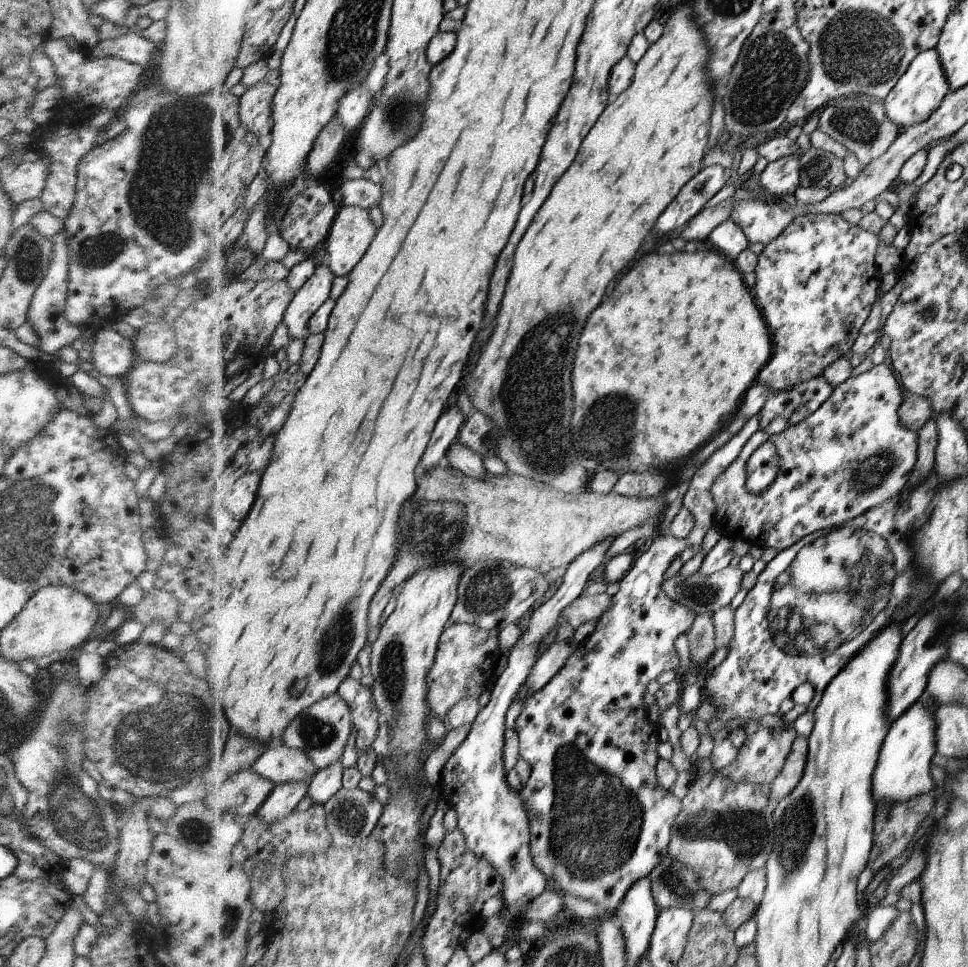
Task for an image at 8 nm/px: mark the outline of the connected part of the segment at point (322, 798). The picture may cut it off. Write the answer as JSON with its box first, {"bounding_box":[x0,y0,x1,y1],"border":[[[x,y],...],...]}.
{"bounding_box":[309,761,344,805],"border":[[[342,761],[321,769],[312,779],[309,797],[315,802],[325,805],[337,792],[344,788],[344,764]]]}

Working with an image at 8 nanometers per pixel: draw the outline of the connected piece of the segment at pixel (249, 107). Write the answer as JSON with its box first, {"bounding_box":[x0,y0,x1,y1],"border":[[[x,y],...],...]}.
{"bounding_box":[240,81,278,136],"border":[[[262,81],[241,92],[240,116],[248,130],[258,136],[272,134],[274,130],[274,105],[278,91],[278,87]]]}

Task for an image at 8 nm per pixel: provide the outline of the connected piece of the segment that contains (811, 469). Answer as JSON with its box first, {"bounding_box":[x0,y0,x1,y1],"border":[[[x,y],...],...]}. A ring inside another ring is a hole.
{"bounding_box":[711,362,918,553],"border":[[[884,362],[835,386],[830,398],[826,398],[816,412],[802,422],[789,426],[784,432],[769,435],[764,430],[756,431],[746,441],[736,460],[712,484],[711,493],[716,505],[713,526],[722,537],[732,540],[744,538],[752,545],[774,549],[779,553],[810,533],[827,533],[859,517],[868,509],[898,496],[905,490],[918,464],[918,434],[904,428],[899,417],[899,406],[903,404],[904,394],[894,370],[888,362]],[[768,441],[776,447],[781,465],[772,484],[755,495],[747,492],[746,465],[749,456]]]}

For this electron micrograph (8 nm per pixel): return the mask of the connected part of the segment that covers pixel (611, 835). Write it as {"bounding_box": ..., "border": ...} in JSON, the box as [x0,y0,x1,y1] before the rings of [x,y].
{"bounding_box":[516,532,696,911],"border":[[[670,532],[663,534],[657,533],[656,536],[648,542],[647,546],[637,553],[637,557],[630,567],[630,570],[619,582],[619,590],[612,597],[611,608],[599,618],[595,630],[587,637],[576,652],[568,658],[566,664],[550,679],[550,682],[540,690],[533,693],[525,693],[524,684],[518,692],[516,698],[522,700],[524,705],[521,713],[516,719],[516,734],[519,738],[519,756],[522,757],[531,766],[531,776],[525,787],[522,787],[521,797],[527,804],[527,811],[531,815],[531,855],[535,865],[548,878],[552,878],[566,892],[572,896],[595,902],[601,911],[616,910],[621,900],[626,896],[630,887],[636,881],[646,878],[663,858],[667,857],[667,846],[670,844],[672,826],[675,818],[682,809],[682,802],[676,798],[670,791],[658,781],[658,774],[655,770],[656,760],[658,760],[658,732],[654,724],[648,722],[646,706],[642,702],[646,684],[654,680],[664,670],[674,670],[678,668],[678,656],[674,650],[674,640],[680,634],[687,634],[688,630],[695,622],[696,613],[688,610],[684,605],[670,600],[670,597],[664,592],[664,575],[670,568],[672,561],[680,557],[681,552],[689,546],[688,539],[677,539]]]}

